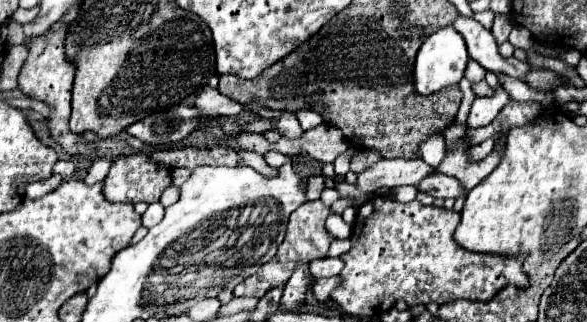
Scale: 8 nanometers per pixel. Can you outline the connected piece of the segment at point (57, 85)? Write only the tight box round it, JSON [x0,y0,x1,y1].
[19,26,95,158]

